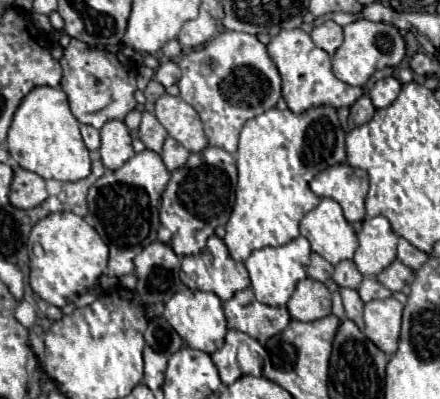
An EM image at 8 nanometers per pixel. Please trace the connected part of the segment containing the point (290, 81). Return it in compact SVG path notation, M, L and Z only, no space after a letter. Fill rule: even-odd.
M300 28L282 30L268 44L268 52L270 52L272 60L276 62L278 72L282 76L282 96L294 114L300 114L300 112L304 112L312 106L320 106L320 104L330 104L336 108L352 106L364 94L362 88L348 86L334 76L330 56L322 48L318 48L312 42L312 38Z

